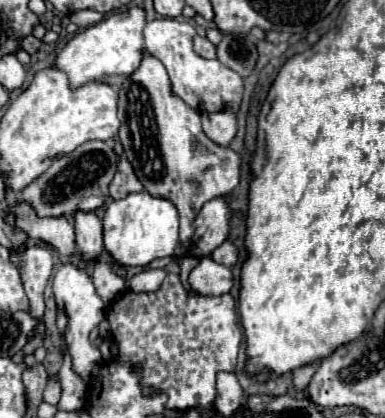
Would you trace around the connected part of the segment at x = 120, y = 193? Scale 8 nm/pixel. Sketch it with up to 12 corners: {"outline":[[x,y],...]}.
{"outline":[[120,158],[110,186],[114,200],[144,190],[130,162]]}

